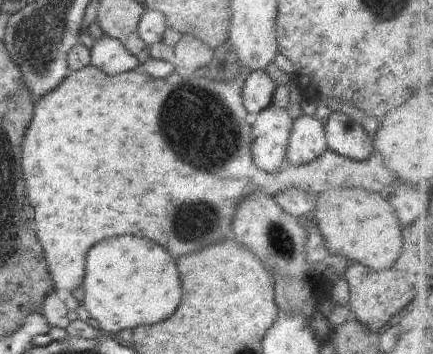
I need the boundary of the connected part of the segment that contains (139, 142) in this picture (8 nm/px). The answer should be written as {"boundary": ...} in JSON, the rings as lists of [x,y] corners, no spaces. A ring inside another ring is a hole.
{"boundary":[[[89,64],[83,69],[72,71],[57,88],[53,88],[52,92],[41,96],[34,103],[34,112],[23,134],[23,173],[25,173],[25,183],[27,183],[27,201],[33,209],[33,219],[35,219],[35,231],[33,234],[41,242],[44,258],[47,264],[48,272],[53,280],[55,289],[67,289],[67,291],[75,291],[81,286],[84,280],[84,269],[87,251],[113,235],[137,235],[137,237],[145,237],[151,239],[155,243],[159,243],[161,247],[165,247],[171,257],[181,257],[185,253],[193,253],[205,245],[211,245],[219,239],[233,239],[234,235],[231,229],[232,217],[234,216],[236,205],[239,200],[248,196],[255,190],[263,190],[264,194],[274,197],[277,192],[287,188],[303,188],[313,198],[317,197],[325,190],[334,190],[337,188],[363,188],[367,191],[375,191],[381,193],[385,191],[391,183],[395,174],[389,173],[383,167],[383,157],[379,154],[373,154],[365,161],[355,161],[348,157],[343,157],[333,150],[327,148],[317,159],[305,165],[292,166],[285,163],[285,166],[278,172],[267,173],[259,169],[252,160],[250,154],[250,125],[247,123],[246,117],[248,111],[242,102],[242,85],[246,75],[241,75],[237,80],[232,82],[216,82],[209,78],[191,77],[184,78],[181,74],[174,71],[171,75],[163,79],[155,79],[139,69],[123,72],[114,76],[107,75],[98,67]]]}

